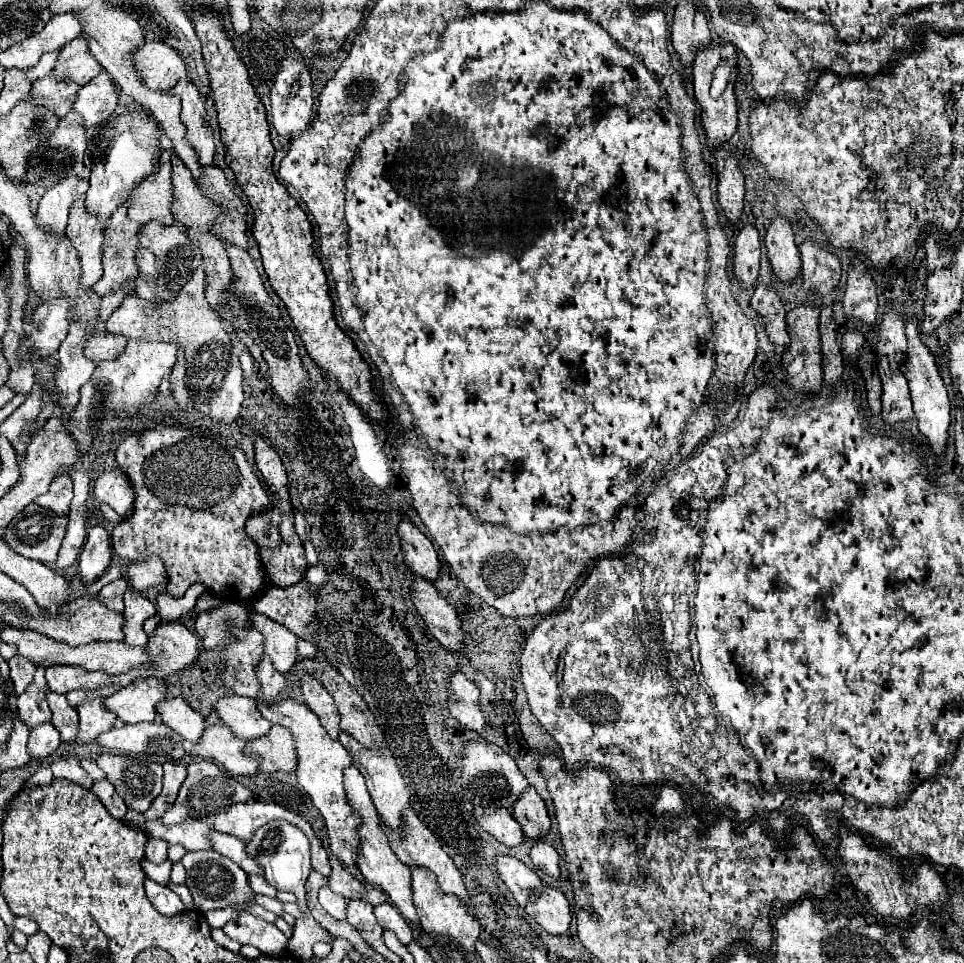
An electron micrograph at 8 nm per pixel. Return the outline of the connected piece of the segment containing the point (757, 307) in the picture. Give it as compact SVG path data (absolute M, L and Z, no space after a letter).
M757 284L755 294L751 298L751 308L763 316L771 342L777 348L787 348L791 342L787 334L787 320L785 320L787 310L781 298L777 296L777 290L769 288L767 284Z

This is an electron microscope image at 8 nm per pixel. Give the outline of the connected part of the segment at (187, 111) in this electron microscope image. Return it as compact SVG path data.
M181 80L181 84L171 94L177 94L183 102L181 120L187 126L187 140L193 144L193 148L199 154L201 166L213 166L215 164L215 142L213 142L213 128L207 124L207 110L205 102L199 96L199 90L193 82Z

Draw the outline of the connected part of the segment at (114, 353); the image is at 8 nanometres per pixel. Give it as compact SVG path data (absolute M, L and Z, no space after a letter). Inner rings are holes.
M113 334L95 336L85 344L85 356L93 360L113 360L125 350L125 344L127 338L123 336L113 336Z

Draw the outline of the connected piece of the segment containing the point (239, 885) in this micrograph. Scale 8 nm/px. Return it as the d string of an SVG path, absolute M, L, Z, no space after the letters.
M215 850L187 852L183 856L183 866L187 870L185 884L193 894L195 908L201 912L227 908L227 906L235 906L235 904L245 904L245 902L253 900L253 896L255 896L255 892L251 890L251 886L247 882L247 874L235 862L229 862L229 858L217 854Z

